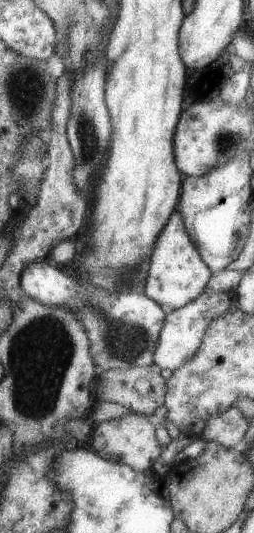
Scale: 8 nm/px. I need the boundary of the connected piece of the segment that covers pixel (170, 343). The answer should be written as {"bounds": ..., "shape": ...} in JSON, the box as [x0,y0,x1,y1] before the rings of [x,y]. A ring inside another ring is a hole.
{"bounds":[152,291,234,372],"shape":[[[234,291],[203,293],[179,309],[168,310],[163,327],[159,332],[159,339],[156,339],[156,346],[152,351],[152,364],[160,370],[170,369],[171,372],[184,366],[184,363],[196,354],[196,349],[200,346],[200,339],[203,338],[204,329],[208,323],[234,307],[233,294]]]}

